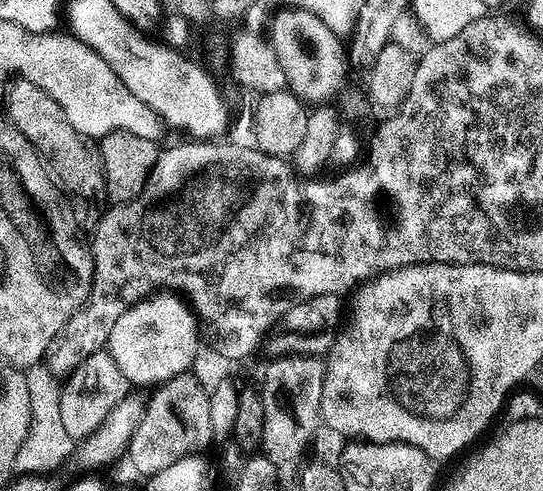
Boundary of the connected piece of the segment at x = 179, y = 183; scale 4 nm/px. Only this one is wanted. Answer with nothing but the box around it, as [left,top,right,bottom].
[44,141,400,380]

